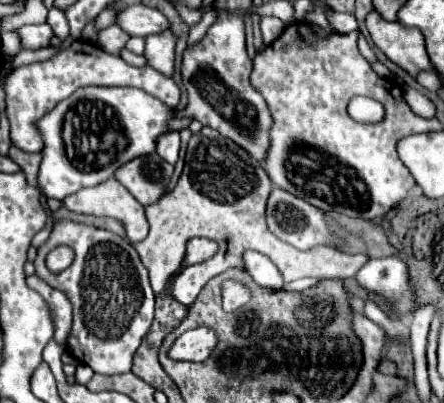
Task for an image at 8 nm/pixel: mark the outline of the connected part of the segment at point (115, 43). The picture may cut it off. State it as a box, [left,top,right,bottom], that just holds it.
[97,25,129,55]

